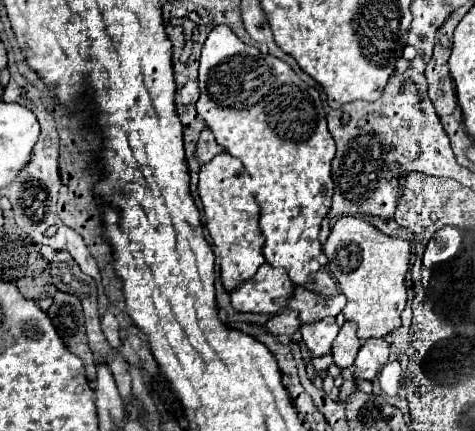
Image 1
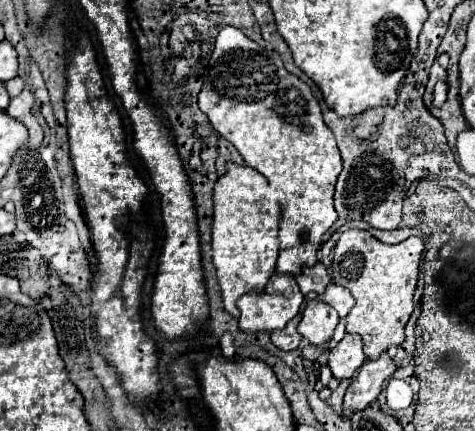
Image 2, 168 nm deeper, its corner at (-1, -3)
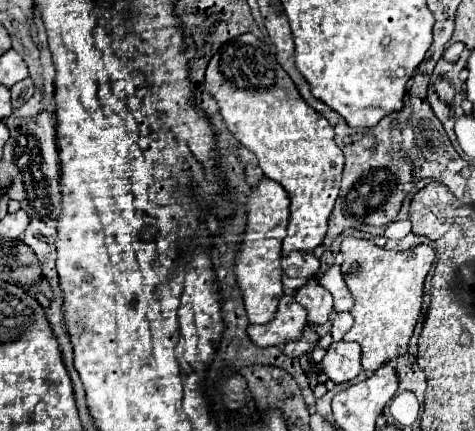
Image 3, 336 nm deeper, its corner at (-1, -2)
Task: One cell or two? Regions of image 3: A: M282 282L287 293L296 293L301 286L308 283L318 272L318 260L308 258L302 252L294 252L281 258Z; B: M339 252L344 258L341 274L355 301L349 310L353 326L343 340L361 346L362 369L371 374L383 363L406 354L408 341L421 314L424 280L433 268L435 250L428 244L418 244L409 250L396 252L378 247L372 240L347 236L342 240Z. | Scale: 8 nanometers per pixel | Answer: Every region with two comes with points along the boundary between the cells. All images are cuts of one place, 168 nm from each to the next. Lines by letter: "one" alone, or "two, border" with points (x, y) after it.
A: one
B: one

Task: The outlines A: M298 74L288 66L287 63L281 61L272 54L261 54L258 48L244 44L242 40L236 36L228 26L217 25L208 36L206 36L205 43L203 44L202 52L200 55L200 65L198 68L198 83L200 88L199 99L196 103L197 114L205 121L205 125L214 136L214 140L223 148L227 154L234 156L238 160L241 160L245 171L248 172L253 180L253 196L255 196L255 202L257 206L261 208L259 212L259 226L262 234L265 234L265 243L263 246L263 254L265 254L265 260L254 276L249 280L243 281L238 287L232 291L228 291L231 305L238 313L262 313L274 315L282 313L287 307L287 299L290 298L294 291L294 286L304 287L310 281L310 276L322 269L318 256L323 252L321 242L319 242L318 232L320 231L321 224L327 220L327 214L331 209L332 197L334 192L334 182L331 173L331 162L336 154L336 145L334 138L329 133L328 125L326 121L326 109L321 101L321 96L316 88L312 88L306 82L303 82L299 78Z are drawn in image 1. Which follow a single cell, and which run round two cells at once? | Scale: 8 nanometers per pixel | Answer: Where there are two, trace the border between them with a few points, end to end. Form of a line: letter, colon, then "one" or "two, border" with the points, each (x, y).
A: two, border (266, 262), (274, 267), (279, 267), (294, 285)

